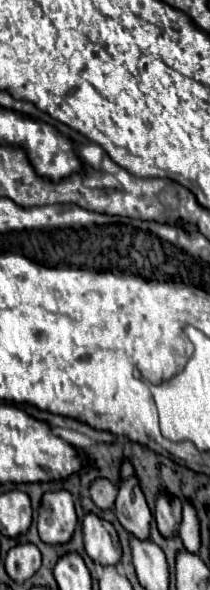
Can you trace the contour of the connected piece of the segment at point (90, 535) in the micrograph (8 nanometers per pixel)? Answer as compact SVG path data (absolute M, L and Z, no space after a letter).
M93 512L85 514L83 518L83 540L87 554L103 564L117 564L121 558L121 544L119 536L111 522L95 516Z

